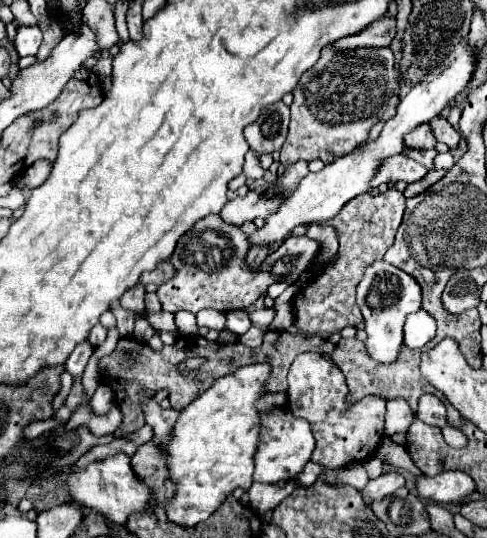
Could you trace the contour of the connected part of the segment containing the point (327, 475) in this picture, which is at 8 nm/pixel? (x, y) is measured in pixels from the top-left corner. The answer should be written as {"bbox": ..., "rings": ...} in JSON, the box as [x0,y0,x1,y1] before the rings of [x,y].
{"bbox":[321,464,369,490],"rings":[[[359,464],[359,466],[349,466],[347,470],[327,470],[321,474],[321,478],[325,478],[327,482],[343,482],[343,484],[349,484],[357,490],[361,490],[363,486],[367,486],[369,482],[369,476],[365,472],[365,468]]]}

